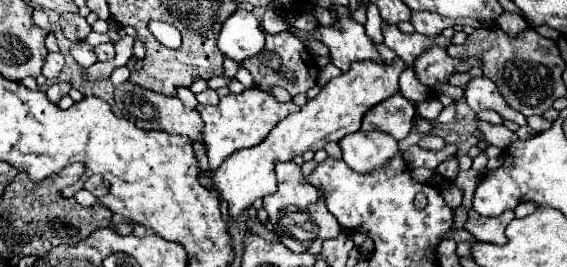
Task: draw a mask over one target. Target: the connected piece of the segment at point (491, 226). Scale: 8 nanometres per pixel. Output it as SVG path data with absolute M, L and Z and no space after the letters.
M472 209L468 211L468 221L464 223L464 229L472 233L476 239L484 239L488 243L502 245L506 243L504 229L515 218L514 211L506 211L500 217L480 217Z

